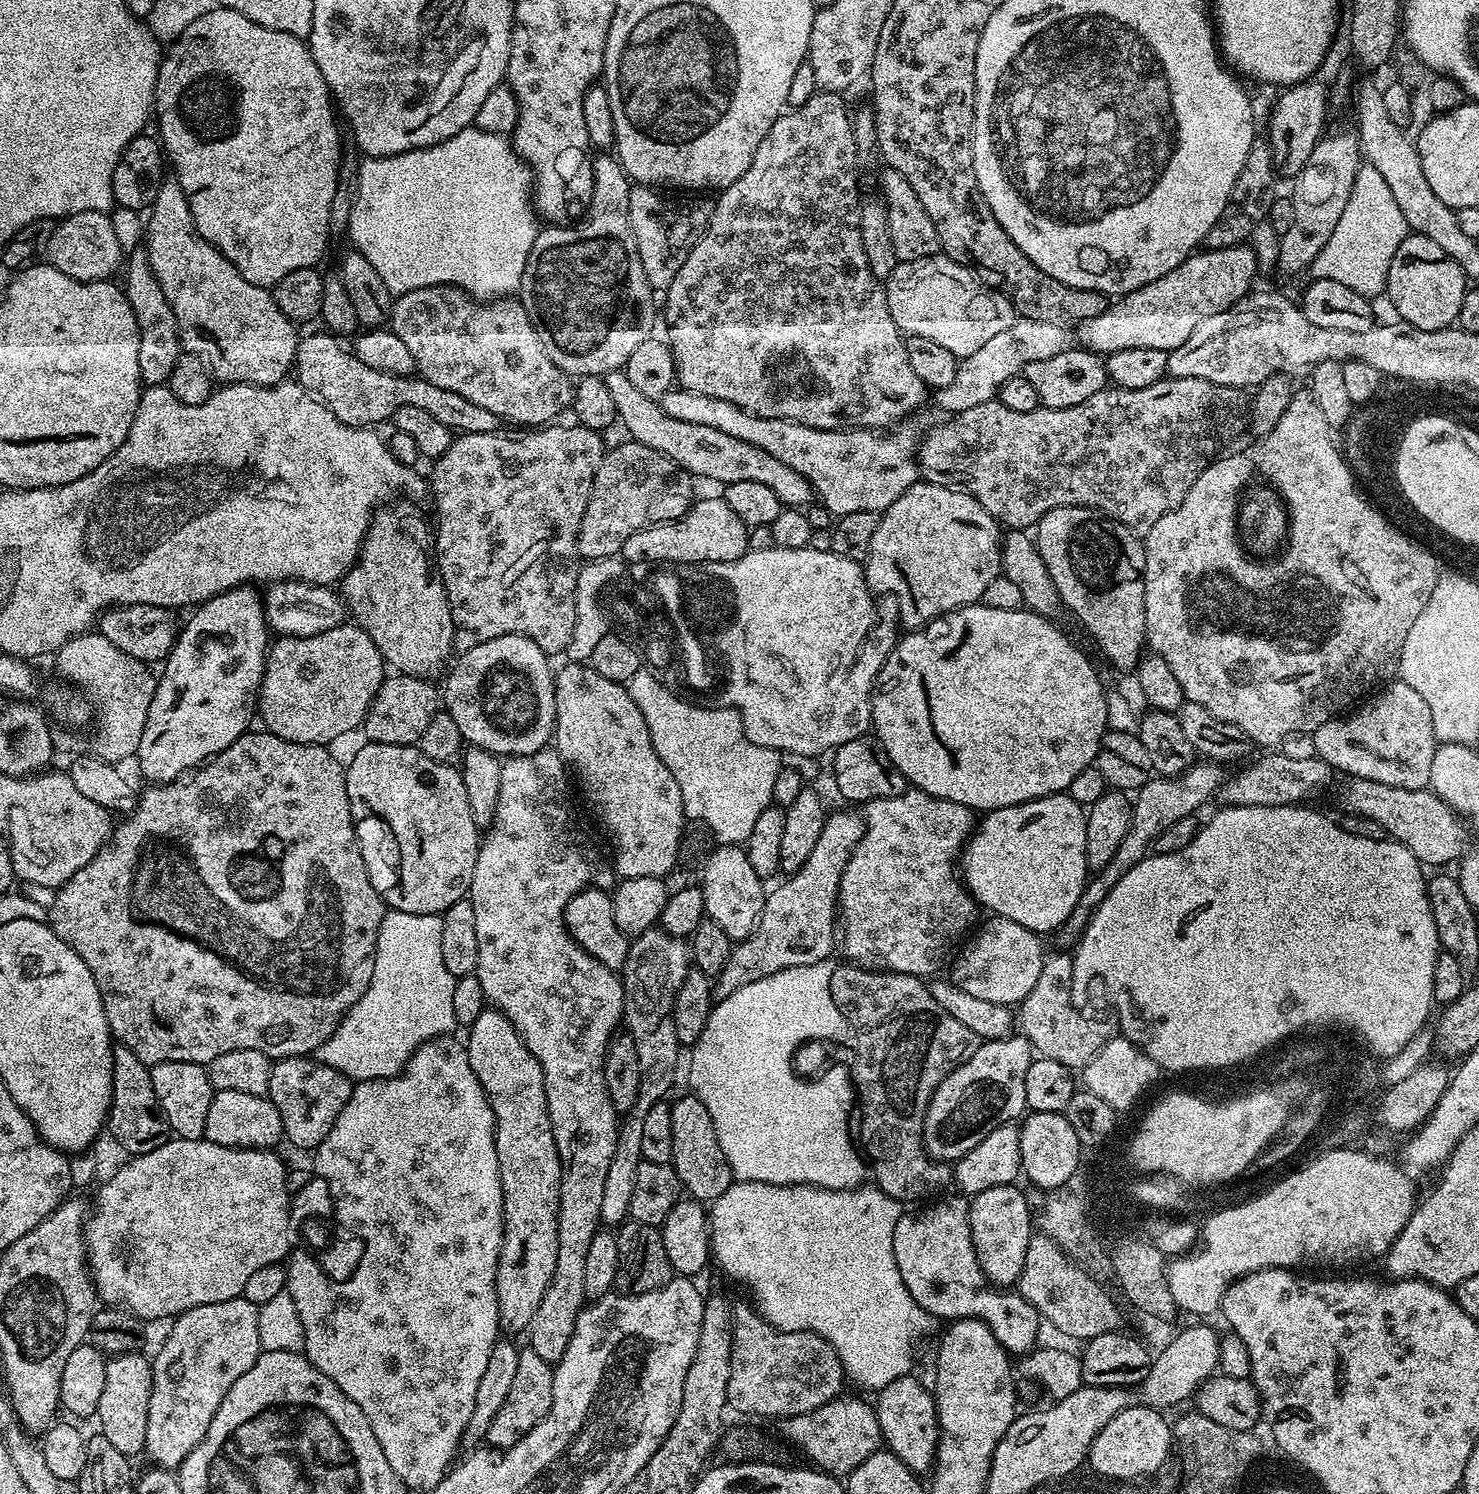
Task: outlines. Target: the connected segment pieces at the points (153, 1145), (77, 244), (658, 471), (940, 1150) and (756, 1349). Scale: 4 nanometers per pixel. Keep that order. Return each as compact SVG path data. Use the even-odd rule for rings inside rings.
M117 1045L112 1051L112 1096L108 1111L108 1134L130 1156L141 1156L157 1149L170 1138L170 1129L157 1106L151 1069L132 1050Z
M79 212L65 216L53 227L46 253L47 263L75 280L112 280L121 271L120 236L106 212Z
M631 438L625 441L625 444L620 444L617 448L609 447L605 451L602 462L594 474L590 502L586 502L586 514L582 514L582 526L578 530L578 550L585 561L620 556L626 538L630 538L630 534L643 528L652 528L655 524L681 520L694 503L694 495L692 496L694 480L683 468L679 468L670 458L666 458L666 454L650 450L650 446L642 446Z
M1022 1034L1004 1036L1000 1040L985 1040L976 1049L973 1056L968 1056L934 1090L930 1106L924 1115L924 1134L922 1146L933 1160L955 1162L962 1159L986 1134L998 1130L998 1126L1019 1121L1025 1115L1026 1070L1030 1070L1034 1059L1032 1044Z
M737 1307L735 1309L732 1318L732 1361L730 1362L730 1382L728 1383L728 1402L733 1409L736 1407L738 1411L749 1412L752 1416L776 1416L775 1418L787 1418L789 1416L797 1416L798 1414L806 1414L826 1402L835 1400L837 1396L841 1395L843 1388L840 1387L843 1384L846 1384L846 1377L844 1367L840 1365L838 1354L818 1334L813 1332L784 1332L781 1328L776 1328L771 1322L765 1320L755 1307Z

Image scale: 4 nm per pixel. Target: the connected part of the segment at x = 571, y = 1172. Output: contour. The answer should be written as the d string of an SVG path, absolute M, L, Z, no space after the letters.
M549 746L543 748L540 752L535 752L529 756L513 756L503 761L504 769L502 770L502 786L498 786L498 806L496 807L496 816L492 819L491 824L488 825L486 831L482 836L482 843L478 850L478 858L474 862L474 874L472 875L472 881L468 887L467 899L472 901L474 906L474 926L478 930L478 962L476 963L475 976L478 978L478 982L482 986L484 991L485 1001L491 1007L495 1008L501 1016L505 1016L507 1020L512 1024L512 1029L522 1038L522 1042L526 1042L526 1050L530 1050L530 1054L534 1054L534 1058L538 1058L538 1062L542 1066L542 1074L544 1075L544 1081L546 1082L546 1098L548 1099L548 1109L550 1110L550 1122L552 1123L552 1129L554 1130L554 1138L556 1139L556 1145L558 1146L558 1154L560 1155L560 1165L562 1166L562 1190L560 1191L560 1213L558 1214L558 1266L554 1266L554 1278L550 1282L550 1286L546 1290L546 1295L542 1298L542 1303L538 1305L538 1310L534 1313L534 1318L529 1322L526 1329L526 1337L528 1336L527 1343L534 1350L534 1354L538 1354L538 1358L542 1358L548 1364L553 1366L560 1363L562 1354L566 1354L566 1346L570 1346L570 1338L574 1334L576 1329L576 1323L578 1322L578 1314L585 1308L586 1301L584 1298L584 1263L586 1263L586 1253L590 1247L590 1238L594 1238L594 1234L601 1227L600 1211L602 1210L602 1189L606 1186L606 1170L610 1167L610 1158L614 1158L614 1142L616 1141L616 1129L618 1127L618 1113L616 1107L610 1102L610 1098L606 1094L606 1086L604 1085L604 1055L608 1053L608 1046L612 1043L614 1037L617 1035L618 1029L621 1027L624 1018L624 985L621 977L617 973L612 972L606 966L602 966L602 962L598 962L590 954L586 954L586 950L582 950L582 946L578 946L574 942L574 938L568 933L568 927L564 925L564 911L566 906L570 902L570 898L574 898L574 894L578 894L583 888L591 888L593 886L603 888L605 890L611 889L613 885L617 883L618 877L614 871L613 865L608 864L599 856L598 853L592 849L592 844L586 837L580 833L580 828L576 825L576 812L572 809L572 792L568 789L568 780L570 784L570 776L566 771L566 765L564 759L556 752L555 747Z

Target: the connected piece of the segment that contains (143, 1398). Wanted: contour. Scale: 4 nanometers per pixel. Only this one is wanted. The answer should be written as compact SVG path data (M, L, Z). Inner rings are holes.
M140 1352L113 1356L106 1366L106 1382L102 1399L98 1401L95 1419L100 1420L99 1435L105 1436L122 1454L129 1458L141 1455L146 1446L146 1422L150 1418L150 1390L152 1389L152 1362Z

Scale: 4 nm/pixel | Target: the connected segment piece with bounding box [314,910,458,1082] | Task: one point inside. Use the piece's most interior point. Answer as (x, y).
(410, 1000)

